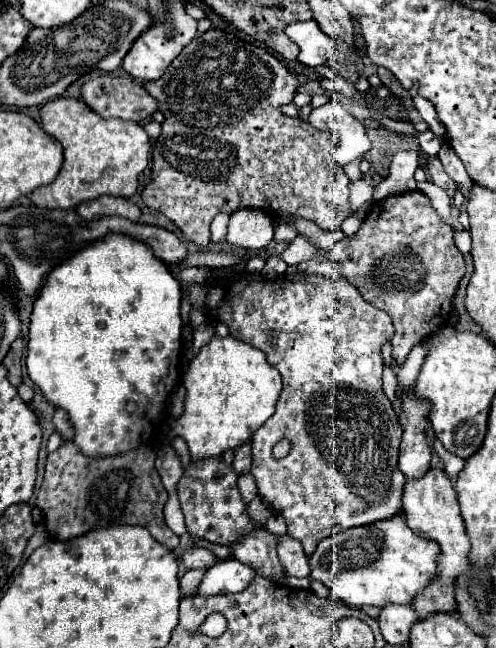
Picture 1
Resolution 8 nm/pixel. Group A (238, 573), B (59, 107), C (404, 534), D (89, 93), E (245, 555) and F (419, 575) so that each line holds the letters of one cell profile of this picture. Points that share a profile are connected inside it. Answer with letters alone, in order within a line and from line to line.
A
B
C F
D
E

